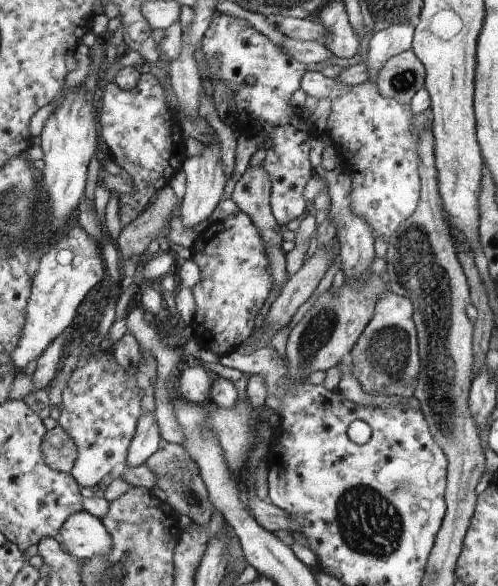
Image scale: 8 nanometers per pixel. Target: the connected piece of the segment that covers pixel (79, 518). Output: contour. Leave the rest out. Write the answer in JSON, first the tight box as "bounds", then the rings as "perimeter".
{"bounds":[59,509,114,559],"perimeter":[[[84,509],[71,515],[59,534],[62,545],[78,559],[110,555],[114,549],[112,535],[104,522]]]}

